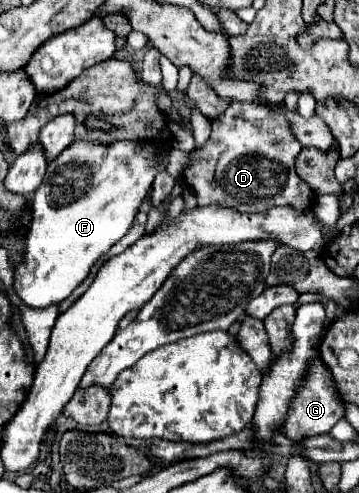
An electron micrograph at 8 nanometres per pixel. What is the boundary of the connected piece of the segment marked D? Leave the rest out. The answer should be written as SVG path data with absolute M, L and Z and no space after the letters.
M234 103L224 113L220 113L220 117L212 119L212 133L214 133L212 143L220 147L224 147L224 139L230 133L230 145L218 155L218 163L212 169L212 173L210 173L210 161L214 159L212 145L206 145L204 149L192 155L192 165L186 171L186 183L194 187L198 205L212 205L212 203L230 205L242 213L262 211L274 205L294 205L296 209L312 207L314 193L310 193L310 187L296 175L296 169L294 169L294 161L302 147L298 145L298 141L294 141L294 137L290 137L290 133L286 133L286 129L282 129L282 121L278 121L278 117L270 117L266 109L258 109L256 105Z

